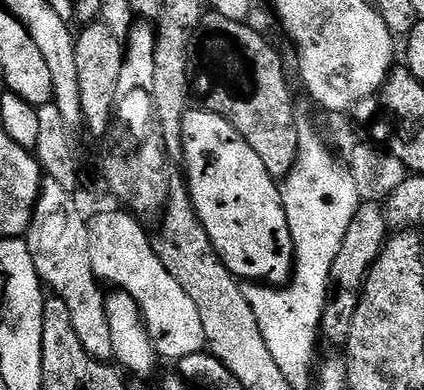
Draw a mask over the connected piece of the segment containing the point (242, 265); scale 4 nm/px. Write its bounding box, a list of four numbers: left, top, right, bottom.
[183,109,295,285]

